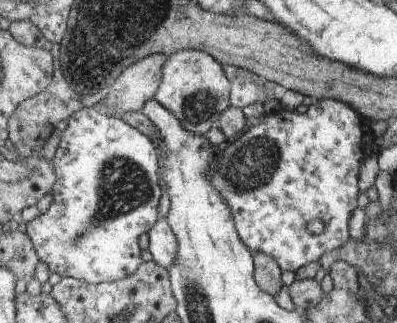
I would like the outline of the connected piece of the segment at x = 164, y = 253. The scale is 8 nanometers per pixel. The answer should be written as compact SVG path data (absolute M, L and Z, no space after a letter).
M167 218L161 219L151 230L149 234L149 250L152 253L153 260L169 270L173 262L177 262L179 254L179 242L177 234L169 224Z

